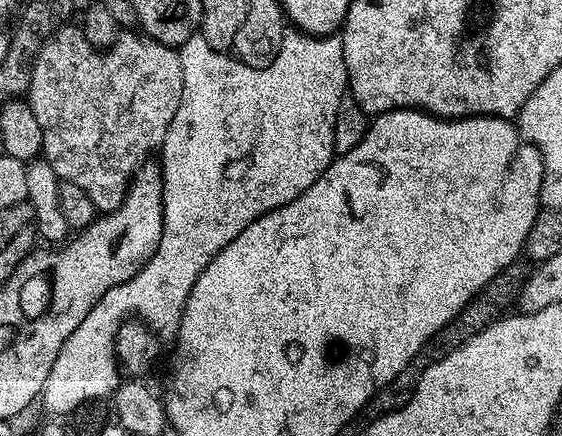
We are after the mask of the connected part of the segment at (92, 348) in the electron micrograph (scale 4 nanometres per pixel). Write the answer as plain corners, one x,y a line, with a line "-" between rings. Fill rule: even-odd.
299,29
289,30
278,57
265,67
251,67
231,54
216,51
203,33
192,35
178,50
182,61
182,101
178,113
174,113
174,121
170,121
164,146
158,151
162,196
165,197
158,249
130,282
114,285
114,289
86,313
86,321
66,337
66,345
58,349
42,396
42,404
52,414
49,416
64,417
60,415
70,414
91,399
107,400
115,395
122,382
116,357
116,335
120,328
135,317
161,340
171,340
180,328
194,281
198,281
206,265
210,265
215,255
226,249
246,225
310,189
336,155
334,121
338,117
338,105
348,91
348,66
344,60
344,41
339,34
305,35

